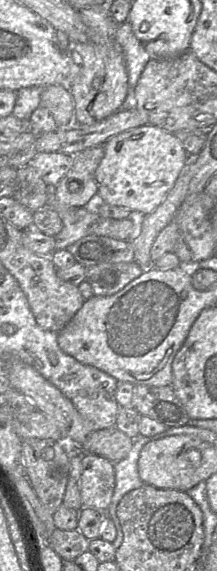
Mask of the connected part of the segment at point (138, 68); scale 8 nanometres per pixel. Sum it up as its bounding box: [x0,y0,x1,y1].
[115,21,151,94]

